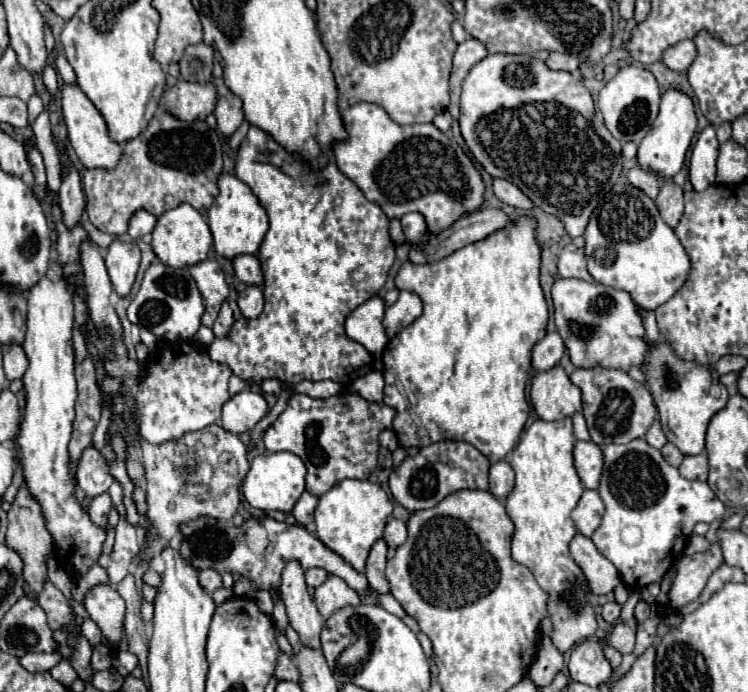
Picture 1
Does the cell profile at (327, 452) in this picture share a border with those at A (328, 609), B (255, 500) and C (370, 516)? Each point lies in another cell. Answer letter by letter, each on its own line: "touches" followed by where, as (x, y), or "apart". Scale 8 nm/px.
A: apart
B: touches (297, 456)
C: touches (342, 480)

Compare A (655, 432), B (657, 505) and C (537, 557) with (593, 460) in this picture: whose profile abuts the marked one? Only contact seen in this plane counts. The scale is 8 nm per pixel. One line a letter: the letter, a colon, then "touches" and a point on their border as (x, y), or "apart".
A: apart
B: touches (602, 467)
C: touches (575, 467)

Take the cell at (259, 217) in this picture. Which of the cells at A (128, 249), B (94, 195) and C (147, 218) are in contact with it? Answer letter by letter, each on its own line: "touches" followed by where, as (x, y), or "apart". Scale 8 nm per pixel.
A: apart
B: touches (217, 193)
C: apart

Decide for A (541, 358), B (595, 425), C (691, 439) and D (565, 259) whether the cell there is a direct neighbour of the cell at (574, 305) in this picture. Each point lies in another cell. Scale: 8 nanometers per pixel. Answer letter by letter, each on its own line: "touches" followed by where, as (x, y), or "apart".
A: touches (562, 341)
B: touches (616, 369)
C: touches (645, 355)
D: touches (572, 278)

